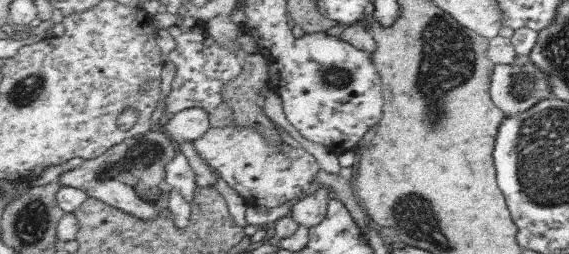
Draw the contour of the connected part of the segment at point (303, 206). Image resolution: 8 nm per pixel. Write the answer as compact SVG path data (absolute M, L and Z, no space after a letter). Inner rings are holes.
M316 188L311 194L295 201L290 208L289 215L307 229L319 225L327 213L327 201L331 195L329 190Z

